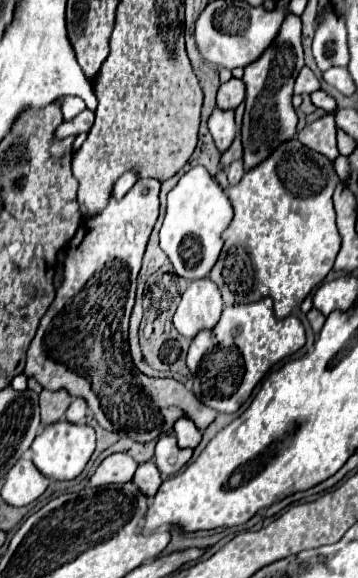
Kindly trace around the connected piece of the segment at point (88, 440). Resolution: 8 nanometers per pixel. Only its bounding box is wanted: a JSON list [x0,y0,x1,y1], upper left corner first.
[32,420,96,480]

